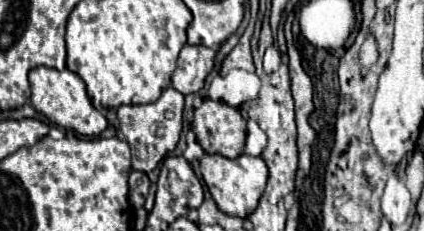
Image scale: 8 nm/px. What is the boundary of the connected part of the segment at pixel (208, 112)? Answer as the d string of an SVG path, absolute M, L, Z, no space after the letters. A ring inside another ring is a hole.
M207 98L195 108L191 126L197 134L197 142L207 154L237 158L243 152L247 120L239 108Z

